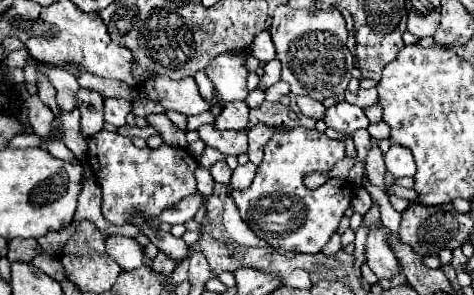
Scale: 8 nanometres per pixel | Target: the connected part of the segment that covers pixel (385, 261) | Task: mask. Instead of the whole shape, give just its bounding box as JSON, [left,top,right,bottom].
[365,223,401,279]

